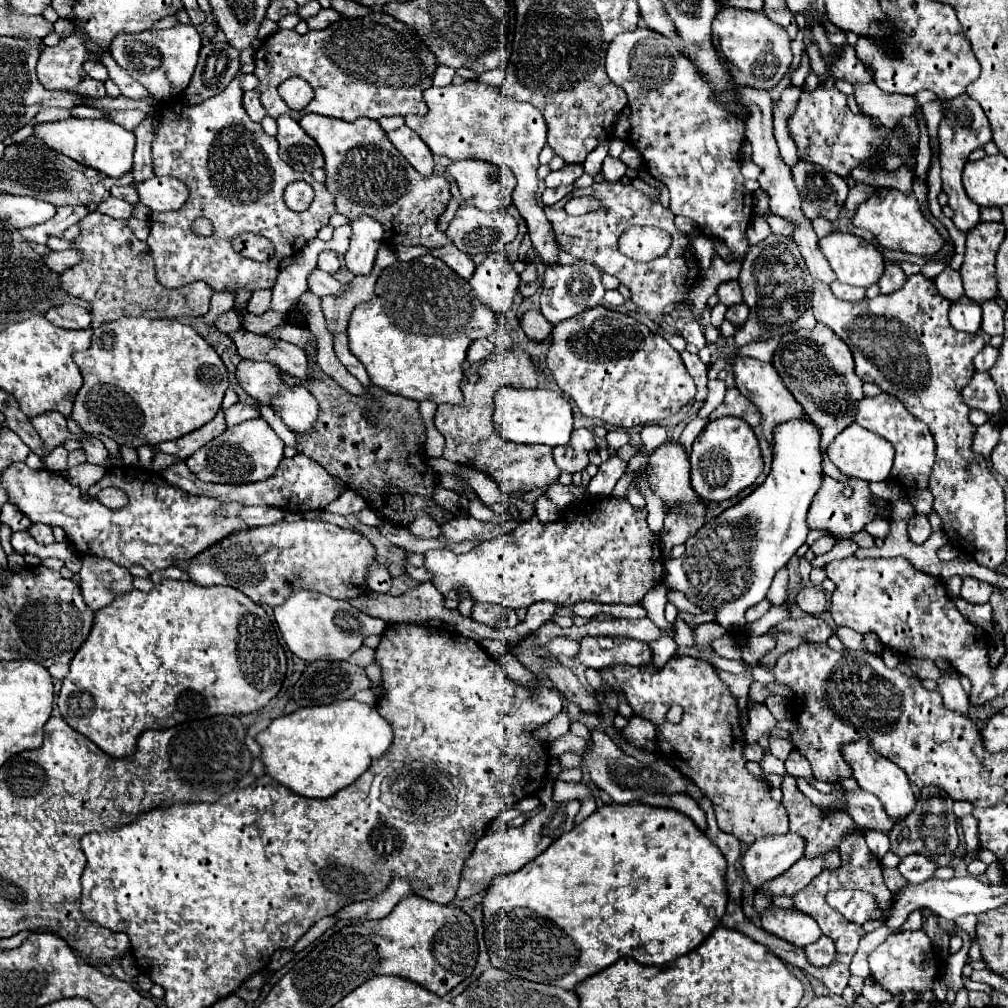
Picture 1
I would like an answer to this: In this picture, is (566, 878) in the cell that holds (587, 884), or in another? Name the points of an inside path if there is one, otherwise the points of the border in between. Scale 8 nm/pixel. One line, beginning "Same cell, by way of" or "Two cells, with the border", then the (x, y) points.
Same cell, by way of (579, 877)

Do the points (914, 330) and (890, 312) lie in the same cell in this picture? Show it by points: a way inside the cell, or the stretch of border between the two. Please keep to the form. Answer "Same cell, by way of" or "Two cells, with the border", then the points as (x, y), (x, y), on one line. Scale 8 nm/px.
Same cell, by way of (893, 310)

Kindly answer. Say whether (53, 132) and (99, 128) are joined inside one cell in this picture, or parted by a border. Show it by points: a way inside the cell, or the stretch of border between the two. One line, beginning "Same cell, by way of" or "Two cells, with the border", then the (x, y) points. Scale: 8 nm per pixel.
Same cell, by way of (80, 133)

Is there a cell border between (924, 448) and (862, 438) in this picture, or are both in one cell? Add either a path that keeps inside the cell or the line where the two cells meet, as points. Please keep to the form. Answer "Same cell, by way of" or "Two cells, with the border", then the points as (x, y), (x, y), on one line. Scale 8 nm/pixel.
Two cells, with the border (854, 422), (864, 427), (864, 429), (872, 431), (872, 433), (881, 435), (892, 444), (895, 457), (890, 478)

